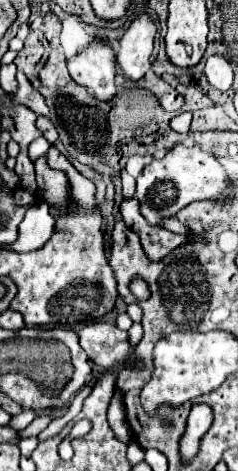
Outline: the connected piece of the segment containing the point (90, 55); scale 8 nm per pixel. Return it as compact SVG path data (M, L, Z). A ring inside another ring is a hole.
M95 40L67 66L71 78L79 86L87 88L87 92L95 96L95 100L111 102L115 98L115 54L107 42Z

